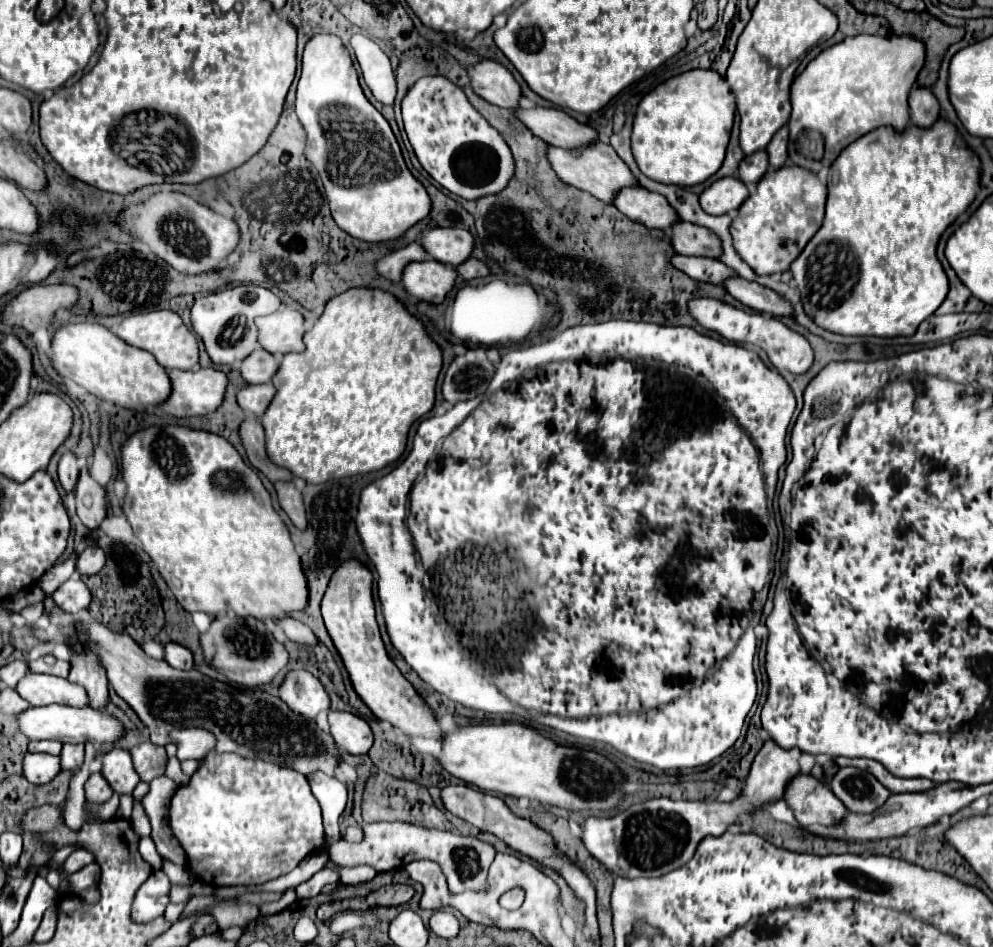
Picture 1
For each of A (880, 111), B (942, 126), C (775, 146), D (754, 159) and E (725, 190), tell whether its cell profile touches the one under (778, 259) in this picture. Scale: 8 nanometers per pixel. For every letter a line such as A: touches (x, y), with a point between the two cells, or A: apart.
A: touches (805, 168)
B: touches (818, 228)
C: touches (778, 167)
D: touches (761, 177)
E: touches (744, 200)

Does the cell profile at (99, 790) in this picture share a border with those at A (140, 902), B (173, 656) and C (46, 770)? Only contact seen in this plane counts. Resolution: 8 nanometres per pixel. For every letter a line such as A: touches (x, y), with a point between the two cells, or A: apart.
A: apart
B: apart
C: apart

